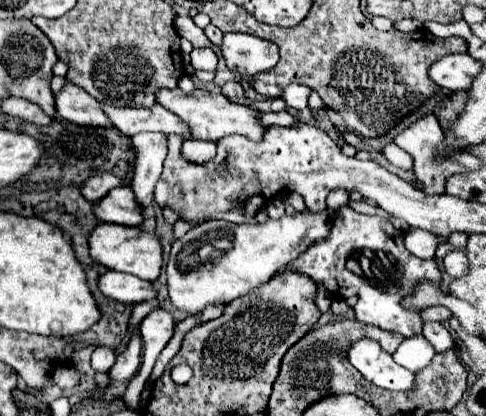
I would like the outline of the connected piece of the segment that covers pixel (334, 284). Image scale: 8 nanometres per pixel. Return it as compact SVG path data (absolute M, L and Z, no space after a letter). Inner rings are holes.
M350 206L338 210L330 236L310 246L300 258L284 266L284 270L310 276L316 284L322 284L332 296L358 296L358 318L364 324L378 326L382 330L400 332L404 336L416 336L422 332L420 310L408 310L402 306L402 298L410 296L420 282L432 282L440 286L440 270L434 258L422 260L412 256L404 246L404 232L394 228L388 218L366 216L354 212Z

